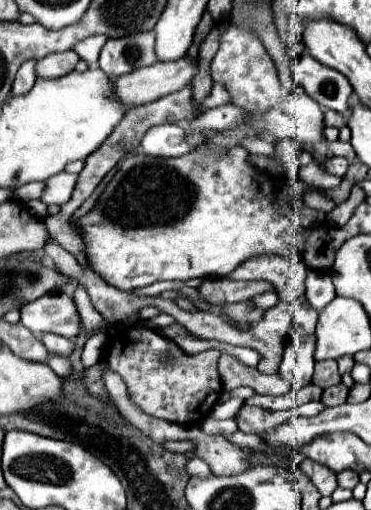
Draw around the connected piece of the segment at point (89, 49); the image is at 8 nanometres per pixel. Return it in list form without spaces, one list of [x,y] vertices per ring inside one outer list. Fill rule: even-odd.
[[[93,36],[93,38],[77,44],[73,50],[77,52],[77,56],[79,56],[81,60],[85,60],[85,62],[89,64],[89,68],[97,68],[97,66],[99,66],[99,64],[97,64],[99,52],[101,52],[101,48],[103,48],[105,42],[107,42],[105,36]]]

